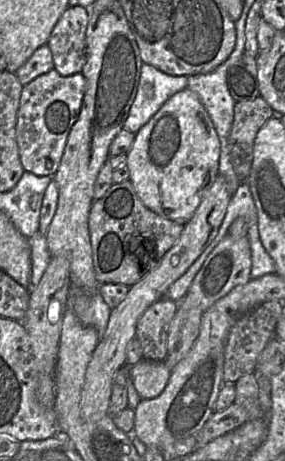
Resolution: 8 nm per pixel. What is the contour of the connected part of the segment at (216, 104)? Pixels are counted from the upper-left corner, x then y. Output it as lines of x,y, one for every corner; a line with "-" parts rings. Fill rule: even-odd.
225,61
210,73
187,76
187,88
198,95
213,122
220,140
219,174
226,178
234,195
242,181
234,172
228,146
236,103
227,87
230,66
230,62

